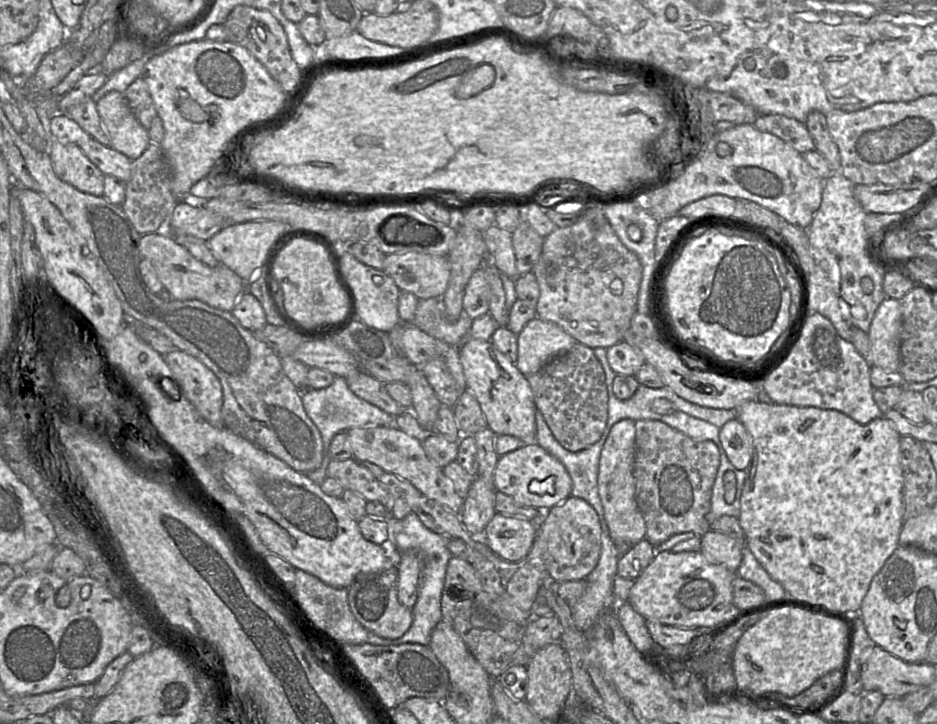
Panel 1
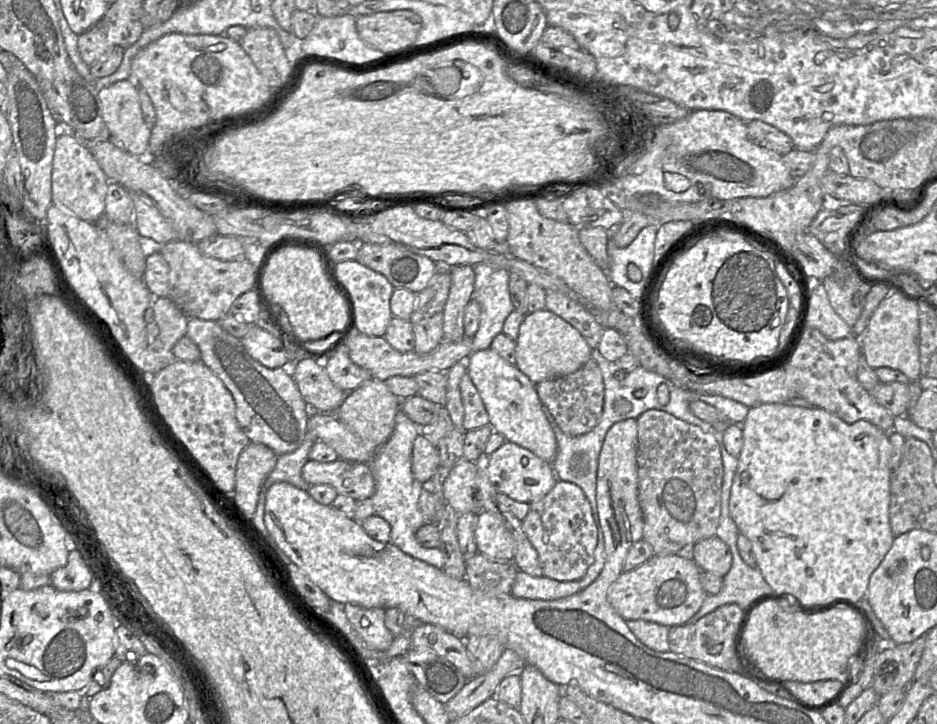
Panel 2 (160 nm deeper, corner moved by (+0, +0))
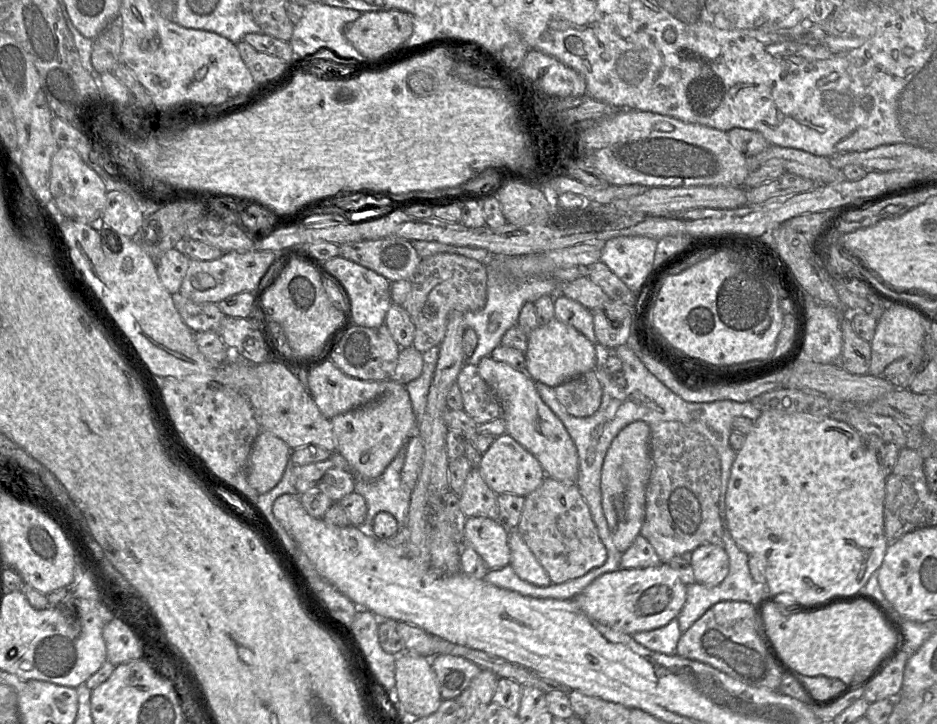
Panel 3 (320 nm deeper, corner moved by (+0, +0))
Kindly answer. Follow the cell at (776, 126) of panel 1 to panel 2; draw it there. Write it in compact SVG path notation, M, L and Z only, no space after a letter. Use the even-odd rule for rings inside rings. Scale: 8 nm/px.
M761 120L745 121L748 138L755 144L783 156L793 150L792 139L783 131Z

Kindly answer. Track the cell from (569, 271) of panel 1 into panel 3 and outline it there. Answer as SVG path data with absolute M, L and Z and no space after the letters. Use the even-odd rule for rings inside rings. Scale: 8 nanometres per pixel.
M563 295L554 298L555 318L574 327L594 345L598 343L594 332L593 313L579 302Z

